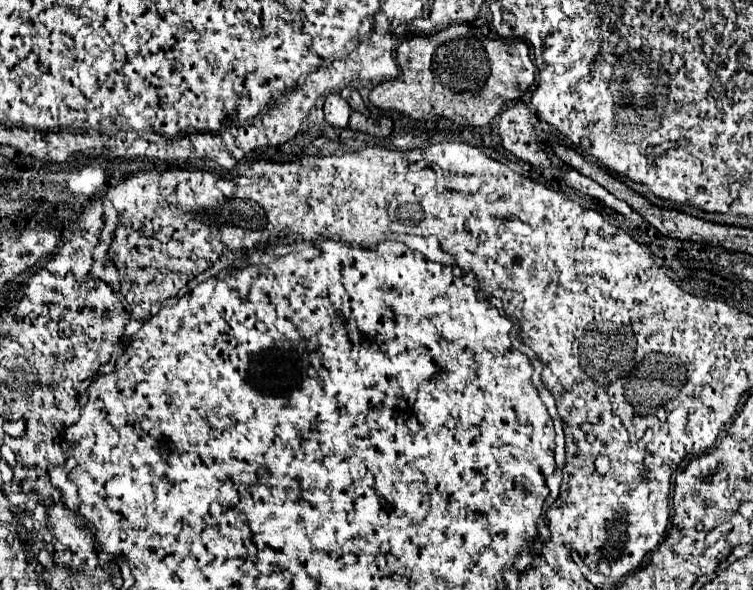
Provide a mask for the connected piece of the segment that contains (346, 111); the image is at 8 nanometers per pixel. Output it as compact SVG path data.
M337 93L329 95L327 101L325 101L323 111L325 111L327 123L331 123L333 127L337 127L337 129L347 129L349 127L351 107L347 105L347 101L341 95L337 95Z

